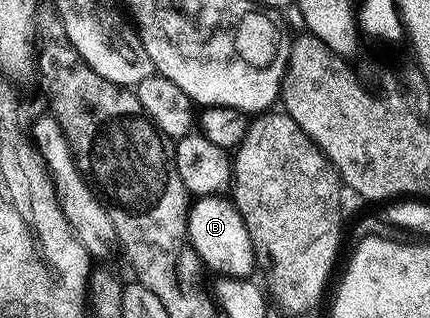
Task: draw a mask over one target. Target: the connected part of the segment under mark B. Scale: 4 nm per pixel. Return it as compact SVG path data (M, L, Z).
M202 195L192 200L189 209L189 244L210 272L230 279L248 279L258 266L251 236L232 198L225 195Z

